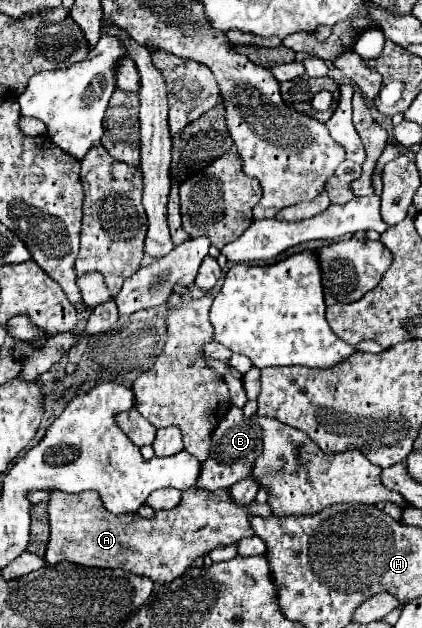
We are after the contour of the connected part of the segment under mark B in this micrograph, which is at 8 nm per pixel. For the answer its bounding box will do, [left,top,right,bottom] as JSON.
[194,408,262,492]

